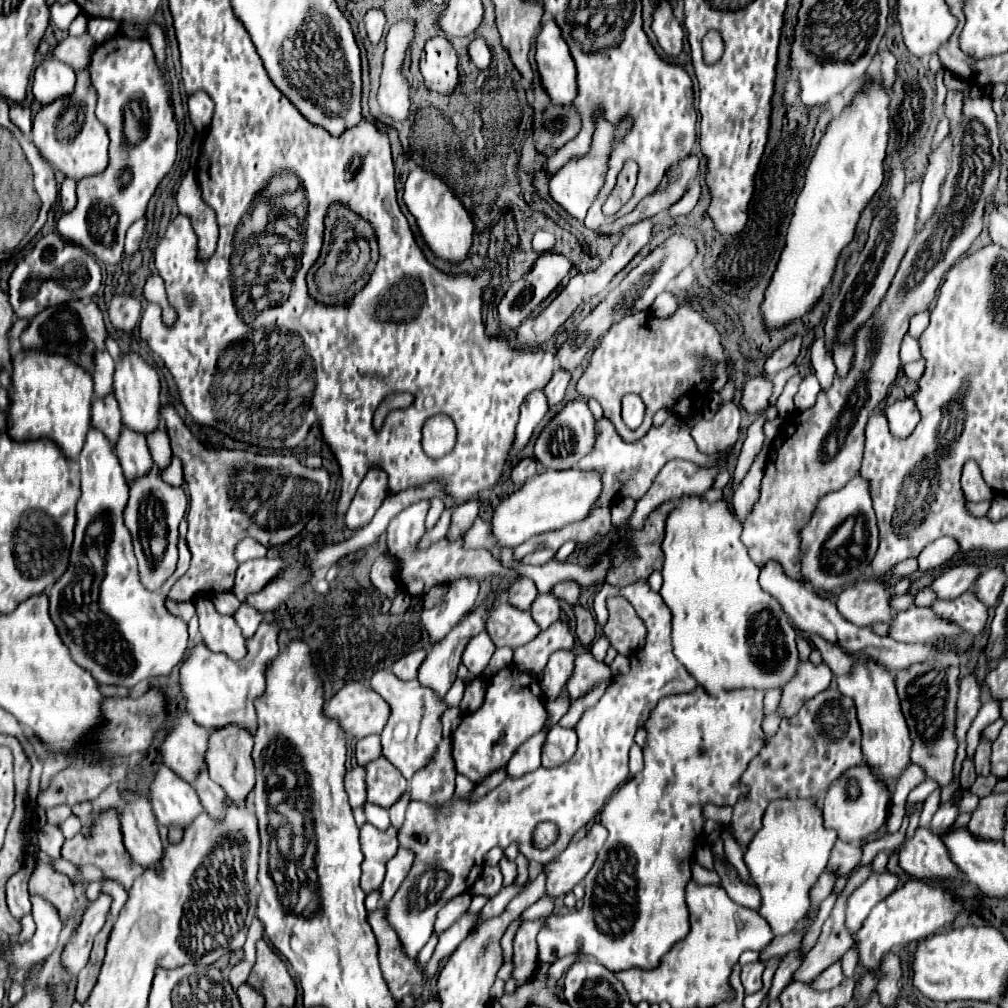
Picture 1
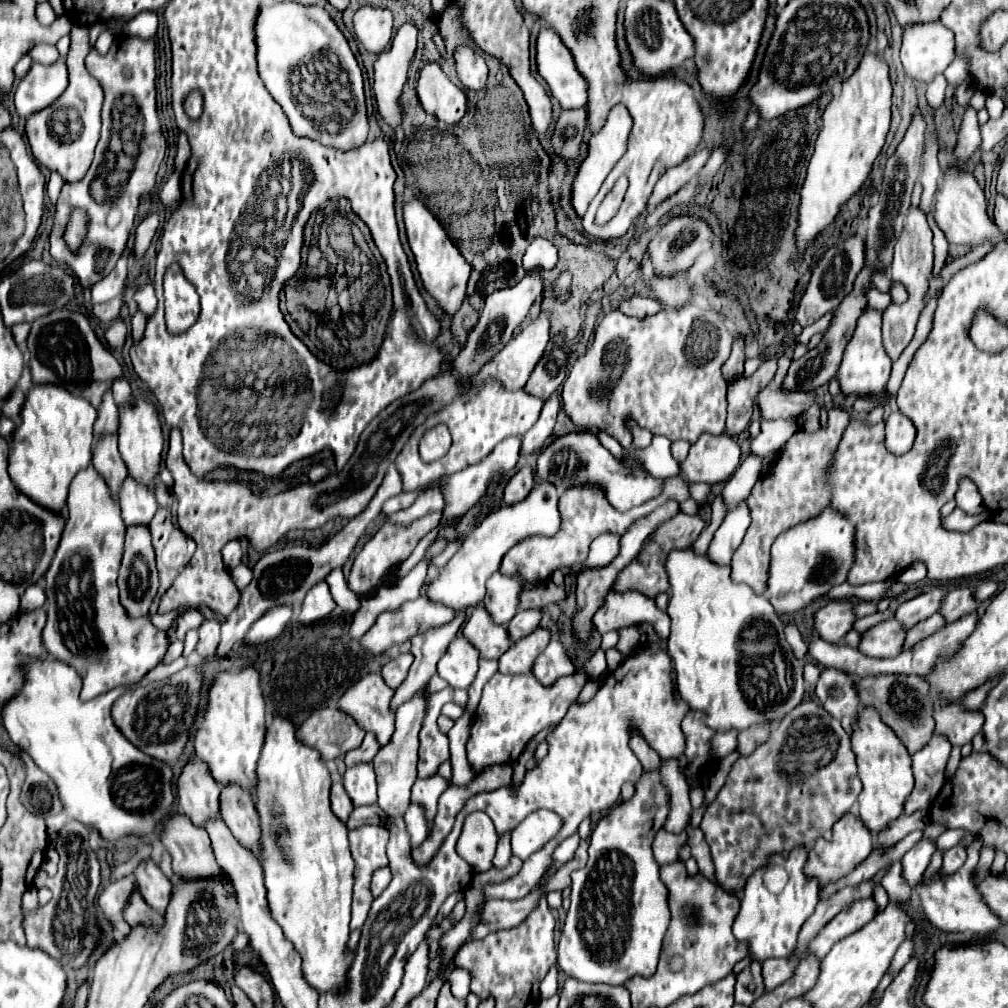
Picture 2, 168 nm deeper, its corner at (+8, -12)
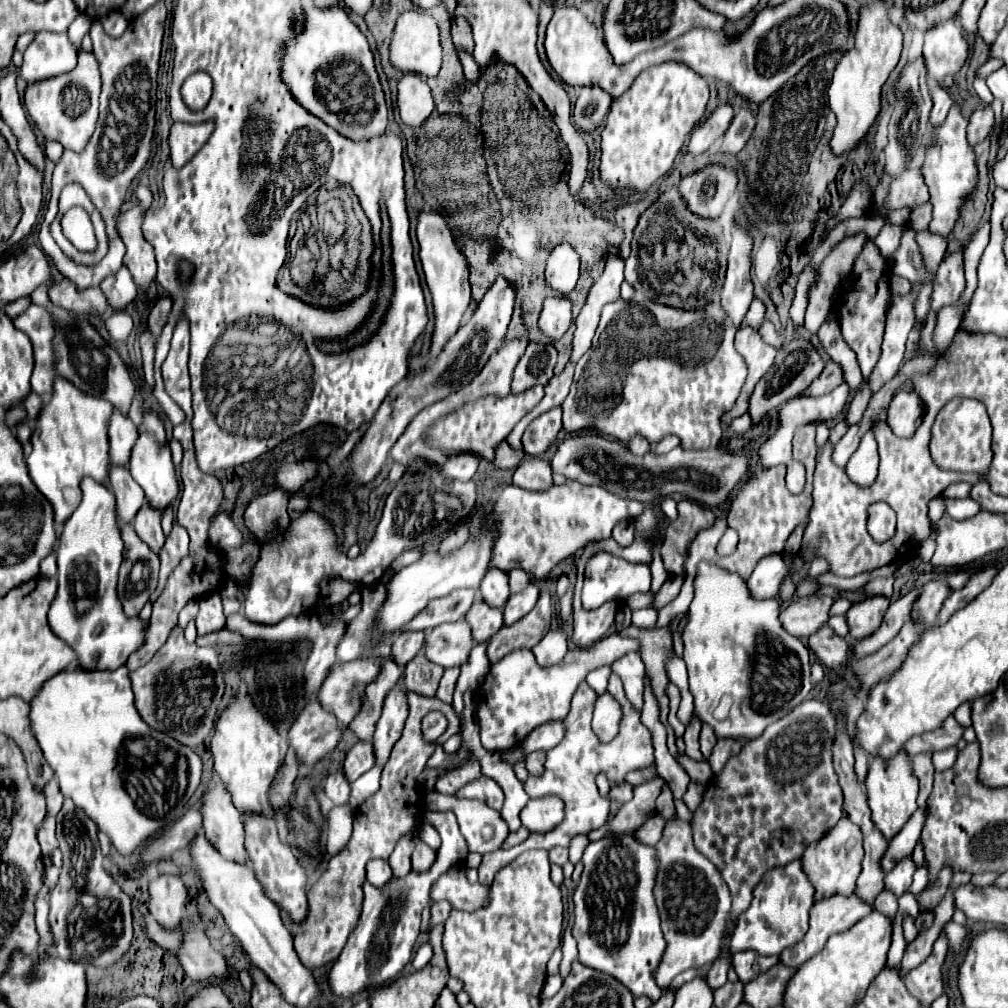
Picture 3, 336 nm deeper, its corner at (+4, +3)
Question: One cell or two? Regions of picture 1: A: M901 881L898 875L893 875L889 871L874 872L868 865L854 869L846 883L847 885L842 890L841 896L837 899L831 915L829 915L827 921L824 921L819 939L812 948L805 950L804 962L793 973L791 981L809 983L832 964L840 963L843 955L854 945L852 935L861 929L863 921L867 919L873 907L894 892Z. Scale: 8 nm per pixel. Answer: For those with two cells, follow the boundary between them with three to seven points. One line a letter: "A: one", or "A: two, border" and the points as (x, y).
A: two, border (871, 870), (867, 877), (849, 893), (845, 900), (843, 922), (851, 935)

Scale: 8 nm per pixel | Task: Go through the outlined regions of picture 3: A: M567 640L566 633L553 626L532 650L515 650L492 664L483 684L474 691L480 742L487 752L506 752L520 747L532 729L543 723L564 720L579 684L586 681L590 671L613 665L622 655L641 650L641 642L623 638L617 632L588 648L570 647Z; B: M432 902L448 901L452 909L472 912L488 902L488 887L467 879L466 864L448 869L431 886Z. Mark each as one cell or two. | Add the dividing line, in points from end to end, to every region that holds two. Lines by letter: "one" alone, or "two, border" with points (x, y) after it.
A: two, border (569, 646), (562, 659), (550, 666), (541, 666), (535, 660), (532, 650)
B: one

